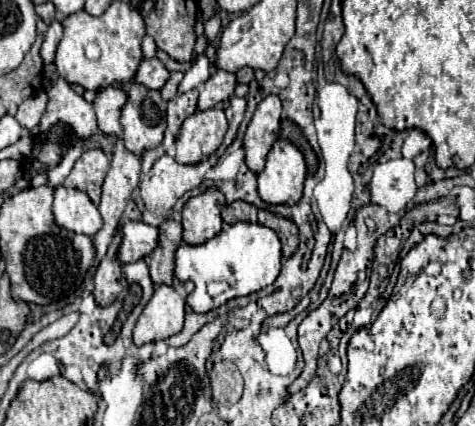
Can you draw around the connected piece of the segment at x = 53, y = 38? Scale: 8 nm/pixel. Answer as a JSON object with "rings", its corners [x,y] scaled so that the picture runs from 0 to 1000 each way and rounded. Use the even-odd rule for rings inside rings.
{"rings":[[[124,40],[124,45],[116,45],[107,54],[107,63],[103,63],[99,82],[95,82],[95,96],[88,101],[84,124],[95,153],[114,143],[120,101],[124,101],[128,82],[133,82],[133,59],[128,59],[128,40]]]}

